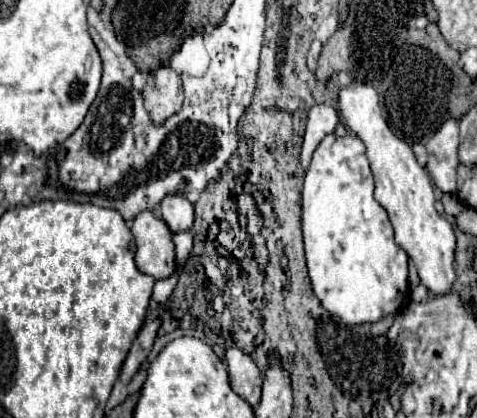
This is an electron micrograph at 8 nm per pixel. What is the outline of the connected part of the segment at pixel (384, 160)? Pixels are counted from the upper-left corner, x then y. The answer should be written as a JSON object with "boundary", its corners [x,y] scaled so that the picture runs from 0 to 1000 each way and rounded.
{"boundary":[[[736,194],[711,213],[711,275],[723,304],[744,318],[765,356],[786,423],[786,476],[811,500],[820,538],[828,548],[828,577],[866,620],[883,677],[912,706],[933,706],[950,672],[950,610],[954,610],[954,553],[941,529],[933,529],[912,505],[912,462],[904,447],[904,423],[891,400],[878,400],[862,352],[832,333],[816,309],[803,261],[795,251],[795,222],[778,199]]]}

